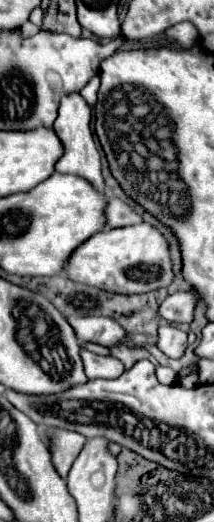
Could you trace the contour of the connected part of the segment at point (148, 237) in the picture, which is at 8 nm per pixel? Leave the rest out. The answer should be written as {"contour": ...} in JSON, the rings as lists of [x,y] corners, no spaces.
{"contour":[[[146,223],[98,231],[74,249],[72,257],[66,261],[64,275],[70,277],[70,281],[94,285],[96,289],[100,287],[110,293],[148,293],[152,289],[168,287],[174,277],[166,239],[158,229]]]}

